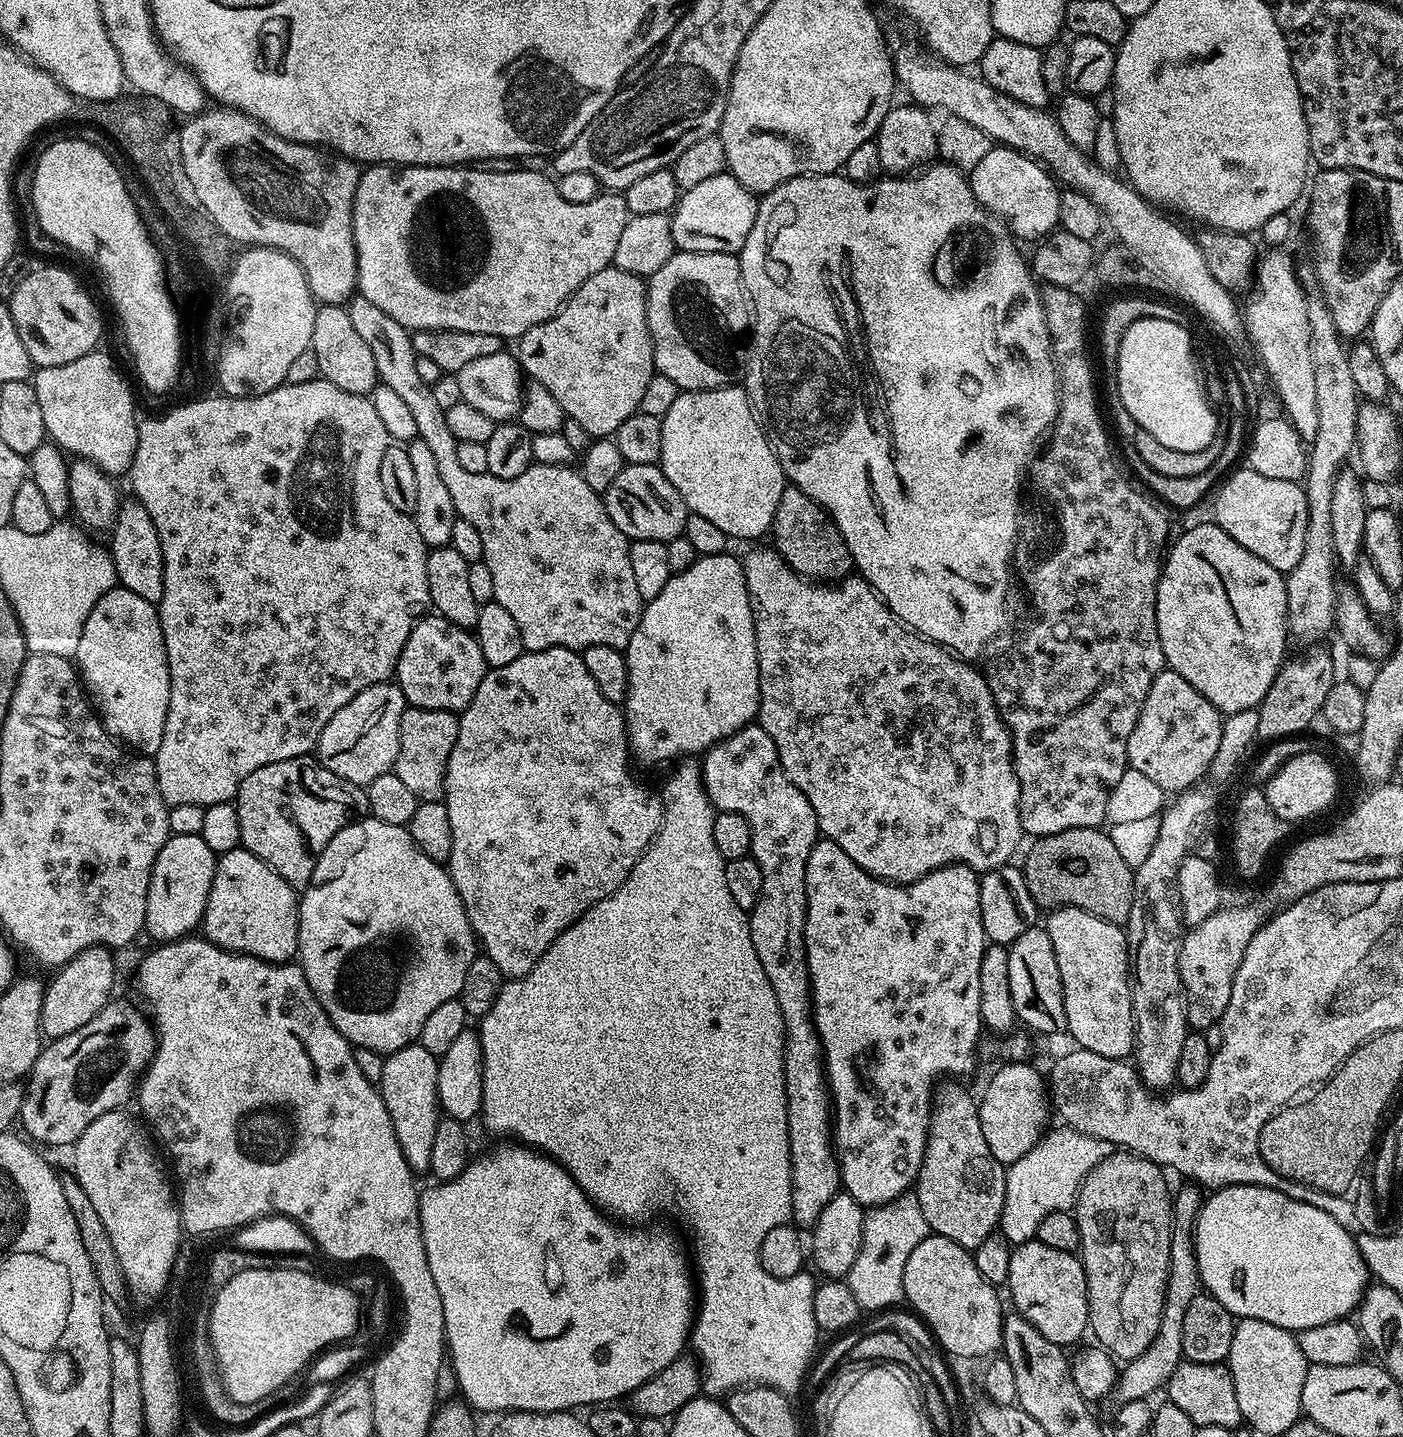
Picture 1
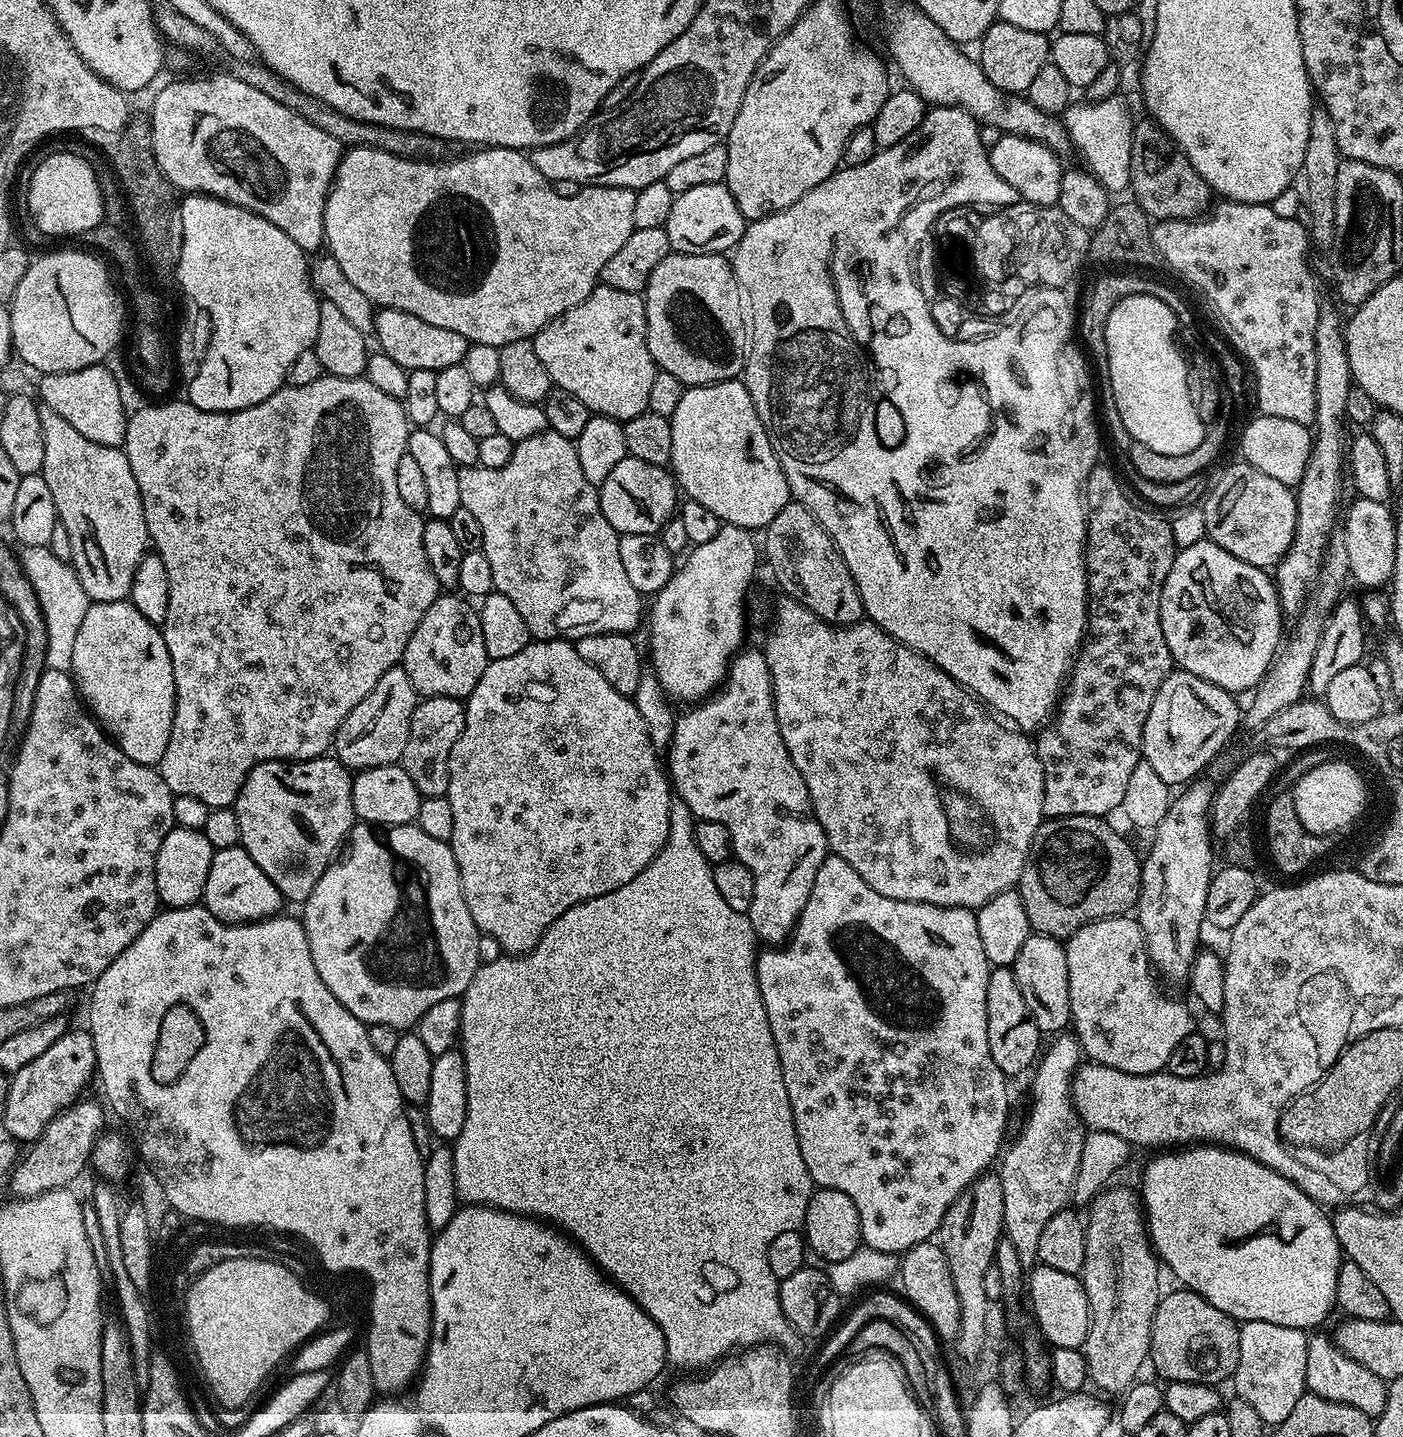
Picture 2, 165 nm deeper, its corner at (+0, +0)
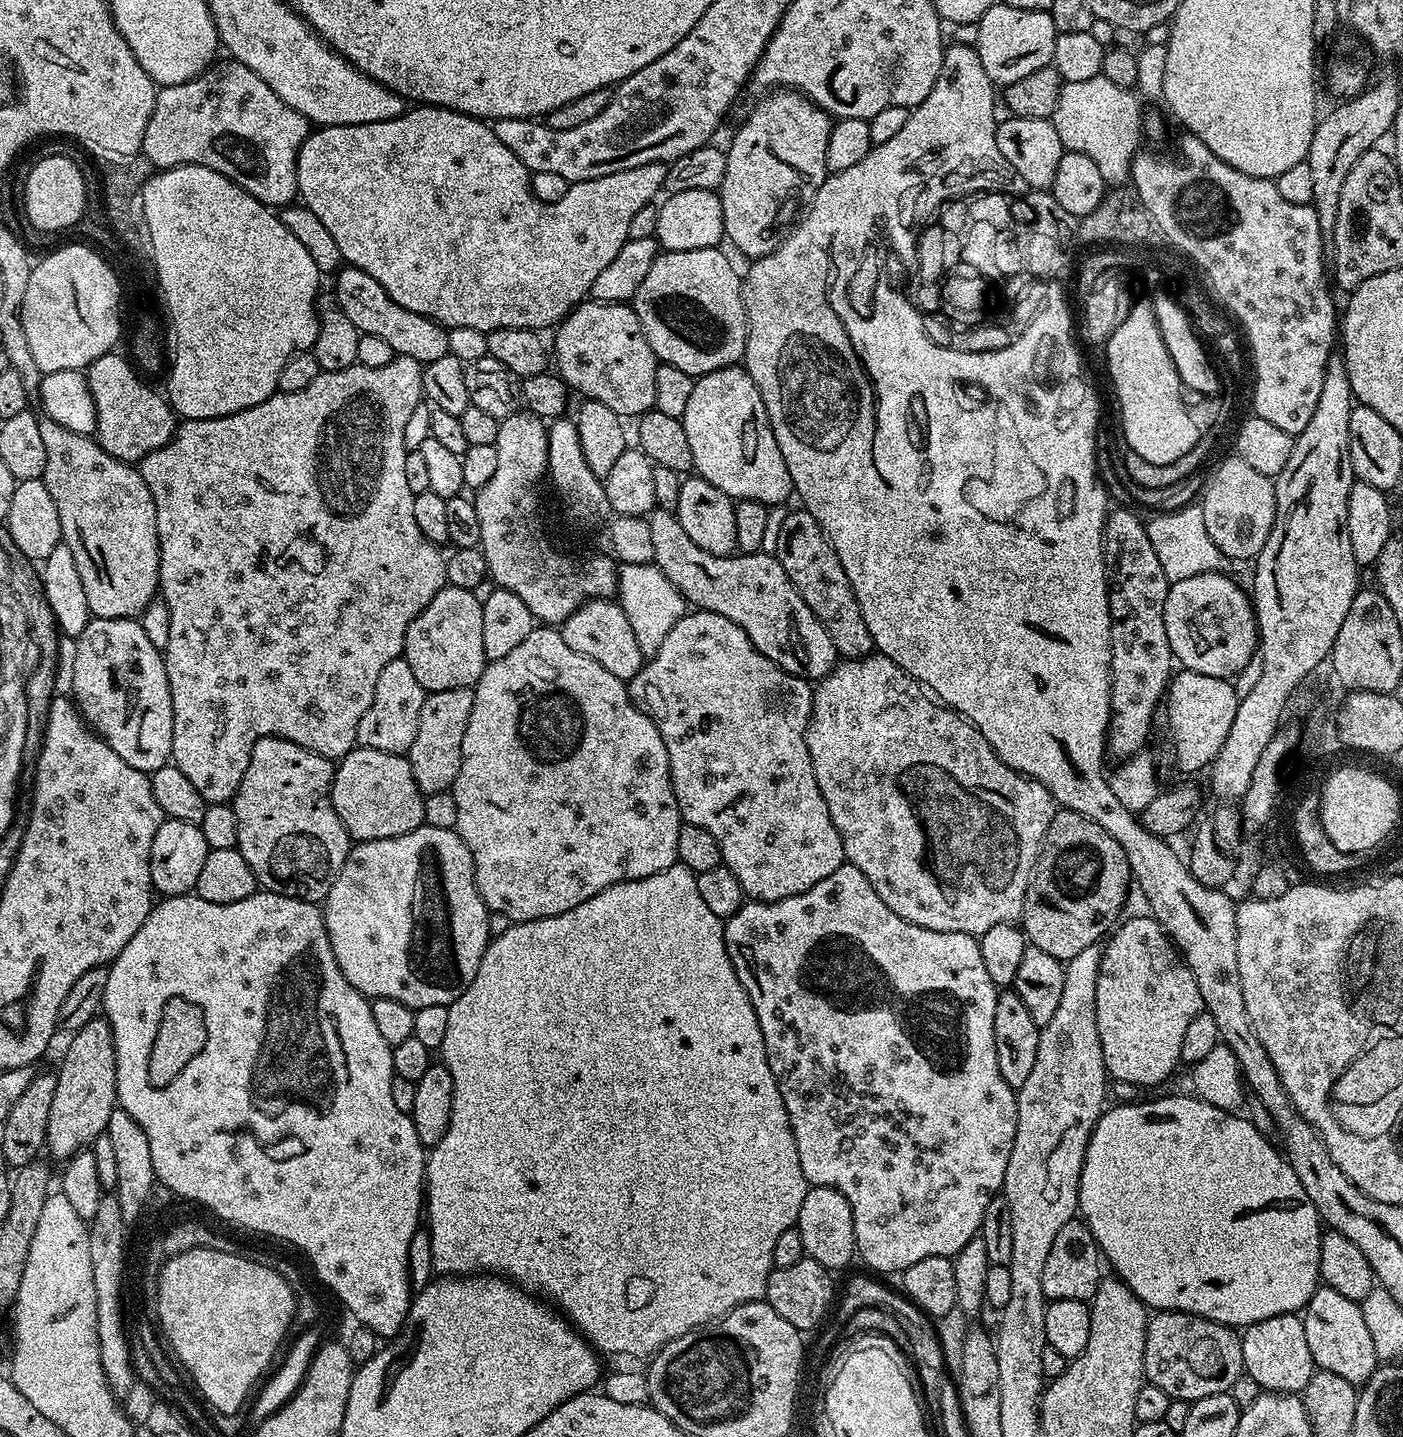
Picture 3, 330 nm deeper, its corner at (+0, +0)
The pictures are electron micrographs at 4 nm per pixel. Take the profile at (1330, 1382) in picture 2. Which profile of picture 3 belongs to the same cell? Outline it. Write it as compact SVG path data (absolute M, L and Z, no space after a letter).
M1317 1287L1310 1302L1302 1310L1306 1342L1310 1346L1310 1358L1319 1371L1339 1374L1346 1382L1364 1385L1378 1367L1374 1341L1362 1318L1359 1303L1338 1294L1338 1290Z

